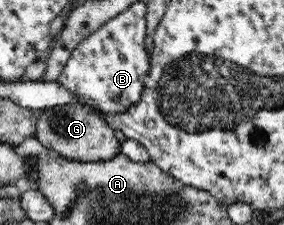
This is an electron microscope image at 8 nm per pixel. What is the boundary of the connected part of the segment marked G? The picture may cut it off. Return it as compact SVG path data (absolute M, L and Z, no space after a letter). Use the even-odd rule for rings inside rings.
M64 105L43 109L38 118L35 136L46 150L75 162L107 161L117 155L115 131L107 123L81 106Z

